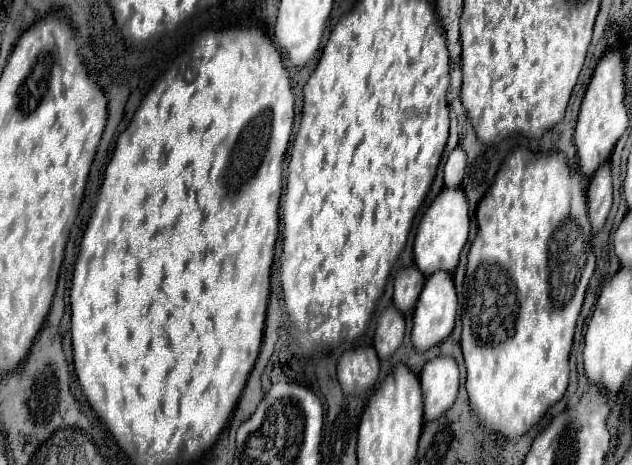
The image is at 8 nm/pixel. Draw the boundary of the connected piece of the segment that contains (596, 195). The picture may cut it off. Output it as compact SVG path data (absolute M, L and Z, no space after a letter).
M606 162L596 170L588 188L588 216L594 234L598 234L604 228L610 208L612 208L612 174L610 164Z

